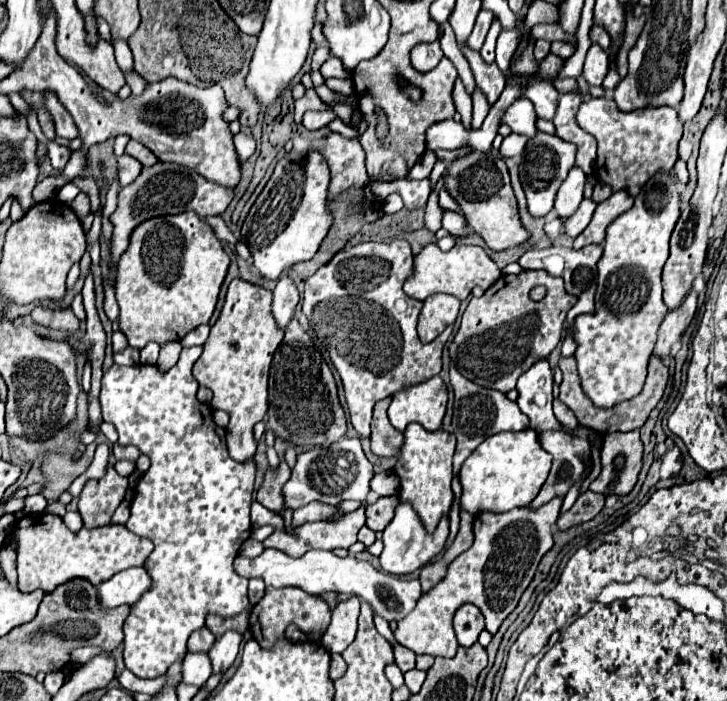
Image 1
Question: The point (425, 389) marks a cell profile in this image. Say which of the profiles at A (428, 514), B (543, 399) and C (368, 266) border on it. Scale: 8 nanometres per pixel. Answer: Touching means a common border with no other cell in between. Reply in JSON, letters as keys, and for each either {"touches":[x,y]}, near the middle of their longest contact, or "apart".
{"A":{"touches":[421,426]},"B":"apart","C":{"touches":[414,384]}}

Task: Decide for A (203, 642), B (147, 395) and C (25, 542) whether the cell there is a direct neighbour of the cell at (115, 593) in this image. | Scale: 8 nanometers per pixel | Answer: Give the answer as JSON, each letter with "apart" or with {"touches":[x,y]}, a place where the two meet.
{"A":"apart","B":{"touches":[149,585]},"C":{"touches":[118,572]}}

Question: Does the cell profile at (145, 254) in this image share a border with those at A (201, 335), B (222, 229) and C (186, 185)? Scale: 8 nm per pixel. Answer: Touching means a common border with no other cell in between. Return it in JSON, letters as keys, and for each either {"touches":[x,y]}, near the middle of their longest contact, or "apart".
{"A":{"touches":[192,330]},"B":{"touches":[213,231]},"C":{"touches":[152,218]}}

